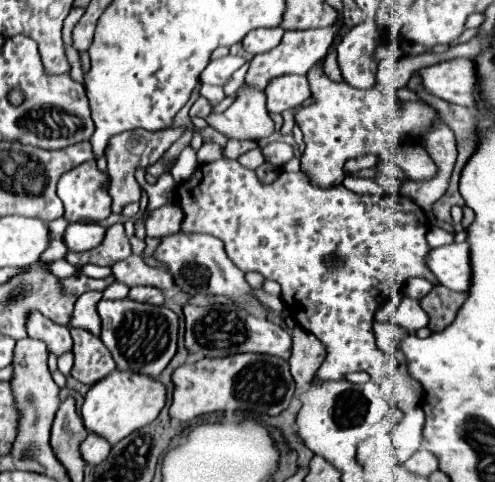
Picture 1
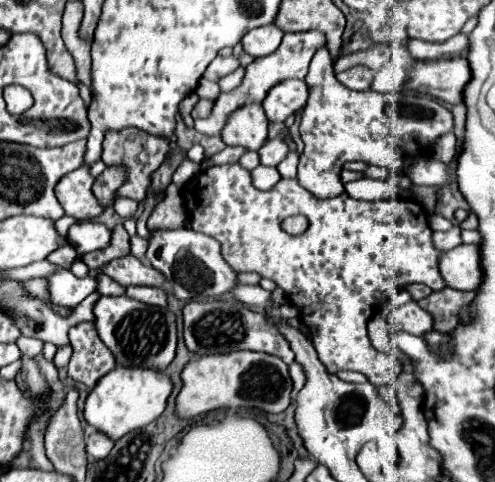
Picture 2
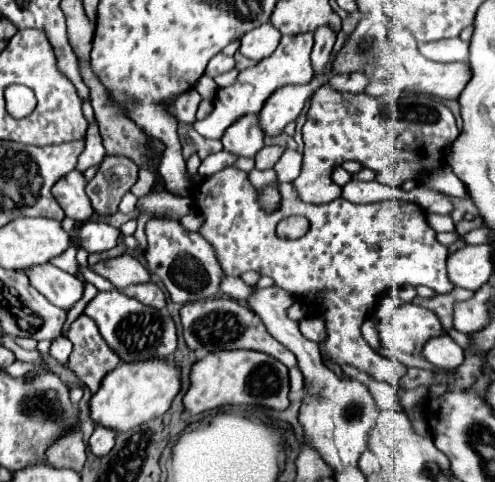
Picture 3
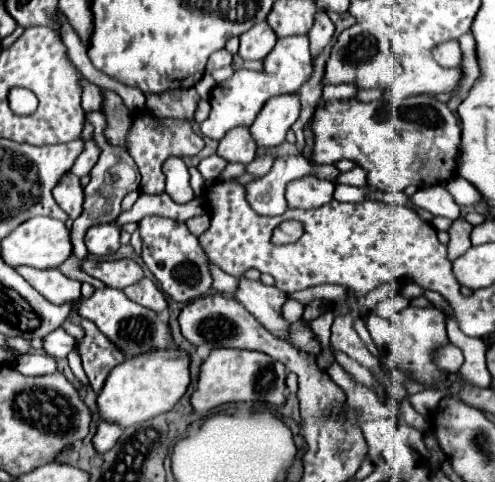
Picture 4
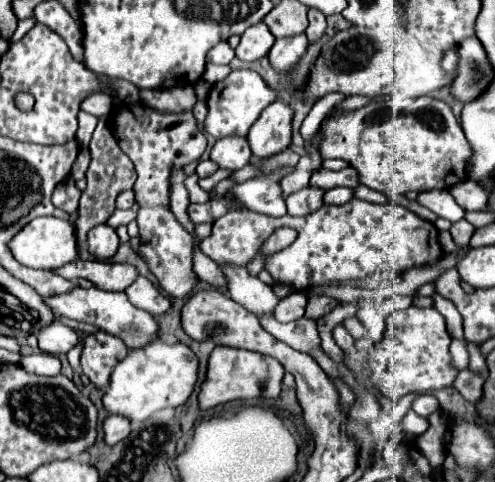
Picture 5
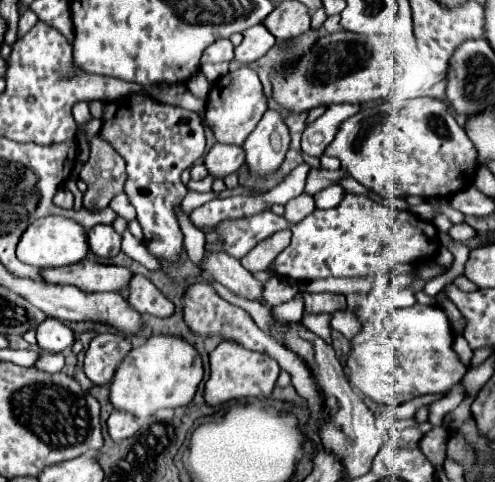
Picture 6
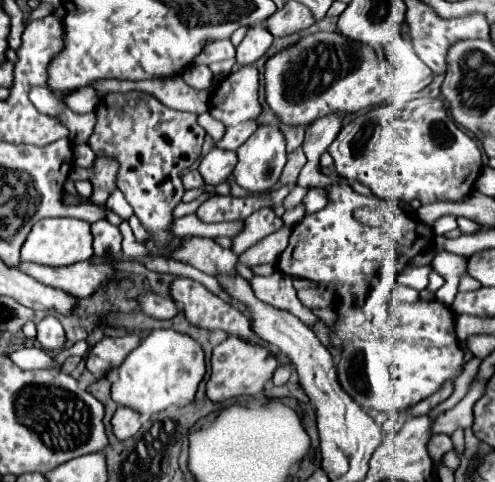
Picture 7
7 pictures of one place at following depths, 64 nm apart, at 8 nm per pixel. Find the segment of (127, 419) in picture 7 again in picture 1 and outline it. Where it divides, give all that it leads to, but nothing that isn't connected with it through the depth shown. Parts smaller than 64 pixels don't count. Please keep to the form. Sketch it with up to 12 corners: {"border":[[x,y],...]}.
{"border":[[88,434],[80,446],[88,464],[100,464],[112,444],[98,434]]}

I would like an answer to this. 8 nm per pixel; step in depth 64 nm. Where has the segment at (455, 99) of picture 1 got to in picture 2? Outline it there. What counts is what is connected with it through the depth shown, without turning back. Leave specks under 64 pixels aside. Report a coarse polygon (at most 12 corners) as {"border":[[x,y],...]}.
{"border":[[466,58],[420,62],[406,86],[462,104],[470,80]]}

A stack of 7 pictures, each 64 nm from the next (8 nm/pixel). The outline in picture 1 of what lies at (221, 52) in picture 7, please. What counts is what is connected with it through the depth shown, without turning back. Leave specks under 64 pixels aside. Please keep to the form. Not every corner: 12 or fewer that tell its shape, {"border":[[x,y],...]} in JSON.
{"border":[[240,56],[212,60],[200,80],[224,86],[244,64]]}

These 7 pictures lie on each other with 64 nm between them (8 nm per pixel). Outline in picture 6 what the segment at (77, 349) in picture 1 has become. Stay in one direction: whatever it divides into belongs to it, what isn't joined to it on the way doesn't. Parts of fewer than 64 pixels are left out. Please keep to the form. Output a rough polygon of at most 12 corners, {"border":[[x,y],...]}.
{"border":[[118,334],[96,336],[84,358],[98,386],[112,380],[134,344]]}

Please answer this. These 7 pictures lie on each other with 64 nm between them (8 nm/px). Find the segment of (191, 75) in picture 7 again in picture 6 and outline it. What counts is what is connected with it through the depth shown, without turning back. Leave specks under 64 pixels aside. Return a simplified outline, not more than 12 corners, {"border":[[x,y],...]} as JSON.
{"border":[[202,72],[186,82],[197,98],[206,99],[212,84]]}

